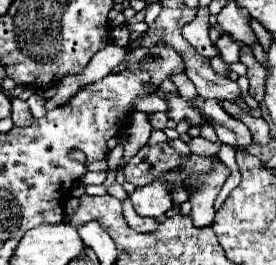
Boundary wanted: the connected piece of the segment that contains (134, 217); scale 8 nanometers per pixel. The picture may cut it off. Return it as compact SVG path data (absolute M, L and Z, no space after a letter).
M126 198L126 200L122 202L122 208L124 208L124 218L126 218L128 226L130 226L130 228L134 228L136 232L146 234L146 232L154 232L154 230L158 230L158 220L138 216L138 214L134 212L134 208L132 208L130 198Z

